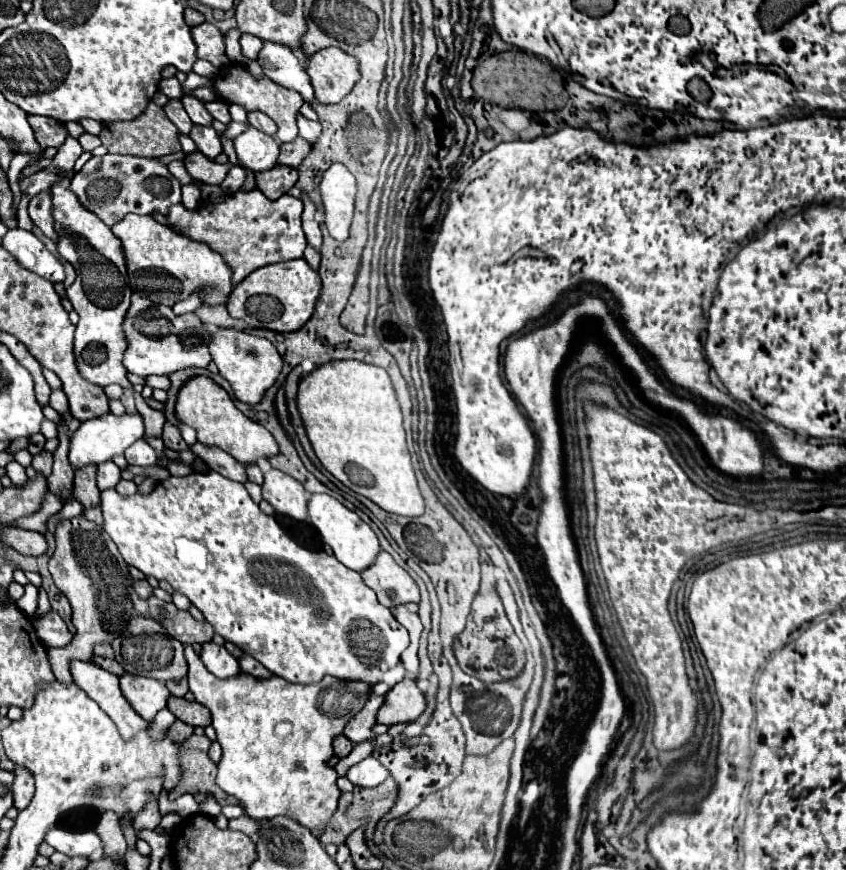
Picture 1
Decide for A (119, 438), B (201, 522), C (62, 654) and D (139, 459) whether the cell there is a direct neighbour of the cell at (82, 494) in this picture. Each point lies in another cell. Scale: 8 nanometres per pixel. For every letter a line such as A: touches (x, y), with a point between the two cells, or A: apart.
A: touches (86, 465)
B: touches (101, 509)
C: touches (91, 520)
D: apart

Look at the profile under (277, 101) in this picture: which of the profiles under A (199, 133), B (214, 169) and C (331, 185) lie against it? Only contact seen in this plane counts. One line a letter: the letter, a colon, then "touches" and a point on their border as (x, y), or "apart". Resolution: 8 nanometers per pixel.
A: apart
B: apart
C: apart

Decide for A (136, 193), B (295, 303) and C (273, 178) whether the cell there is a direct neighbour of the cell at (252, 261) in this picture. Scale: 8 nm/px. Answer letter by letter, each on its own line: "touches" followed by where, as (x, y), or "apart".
A: touches (170, 207)
B: touches (264, 266)
C: touches (270, 199)

